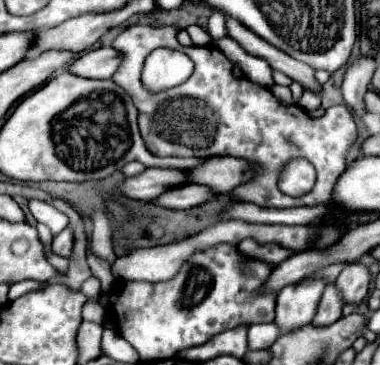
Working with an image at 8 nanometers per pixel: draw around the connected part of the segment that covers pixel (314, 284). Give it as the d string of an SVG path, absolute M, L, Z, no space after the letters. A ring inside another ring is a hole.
M305 278L297 284L285 286L277 294L275 322L281 326L283 334L295 330L297 326L305 326L313 320L325 286L327 286L325 278Z

